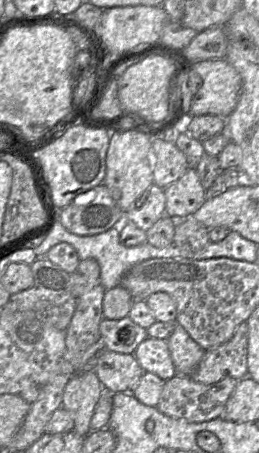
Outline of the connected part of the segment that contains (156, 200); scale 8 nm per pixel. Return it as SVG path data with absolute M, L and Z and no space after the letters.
M154 183L134 202L134 208L124 213L125 221L132 221L139 229L147 231L165 215L164 189Z

